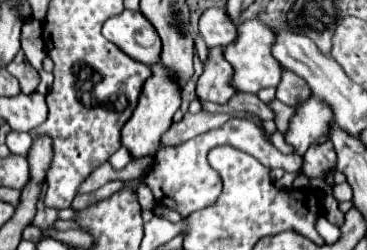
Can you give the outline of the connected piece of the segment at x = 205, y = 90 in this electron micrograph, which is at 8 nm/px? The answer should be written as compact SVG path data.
M209 48L207 60L203 62L203 74L197 80L197 96L201 100L223 105L237 94L237 90L229 86L233 66L223 58L223 48Z

